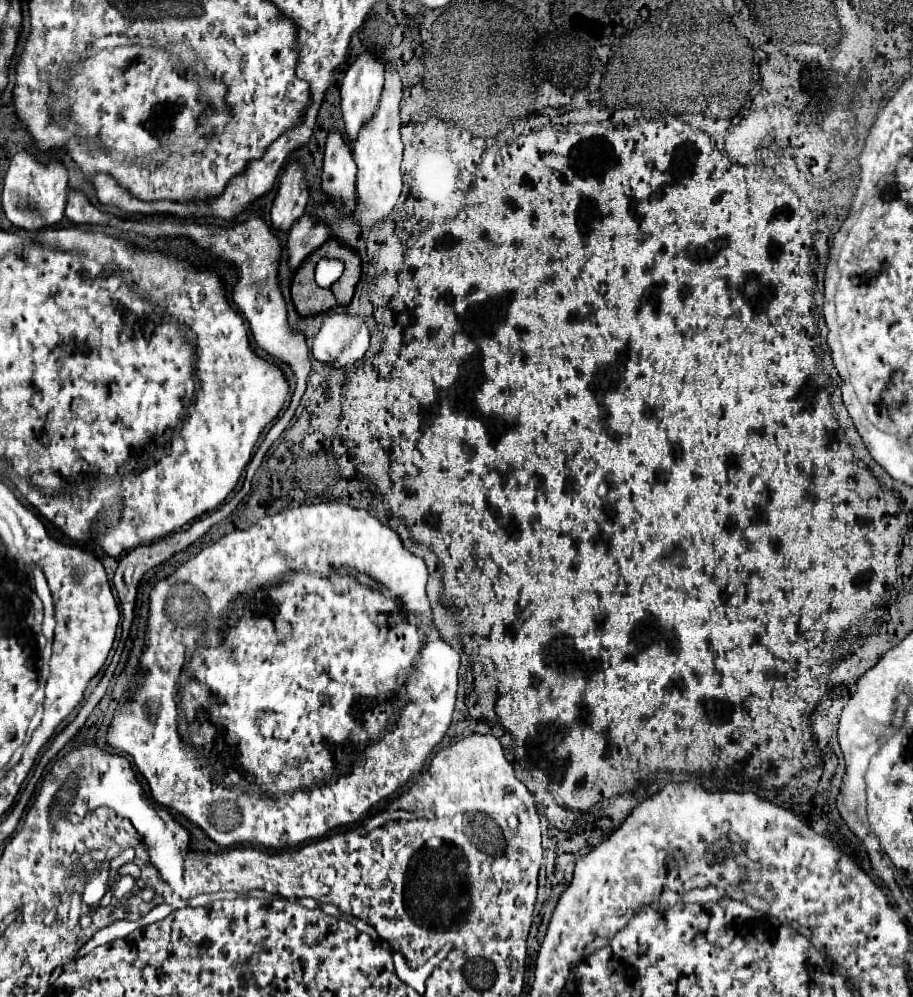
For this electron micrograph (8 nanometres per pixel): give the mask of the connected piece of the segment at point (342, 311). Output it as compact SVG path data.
M334 307L314 337L312 355L332 367L344 367L360 361L368 345L370 329L360 315L348 313L346 307Z

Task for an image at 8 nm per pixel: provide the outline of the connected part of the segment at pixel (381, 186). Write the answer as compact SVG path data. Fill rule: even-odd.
M390 61L386 65L386 83L378 101L376 113L360 127L358 139L352 147L354 161L358 165L356 175L356 191L358 191L358 207L356 219L362 225L362 231L368 233L372 225L384 219L398 201L402 191L402 175L400 175L400 161L402 161L402 135L400 135L400 103L402 103L402 79L396 65Z

